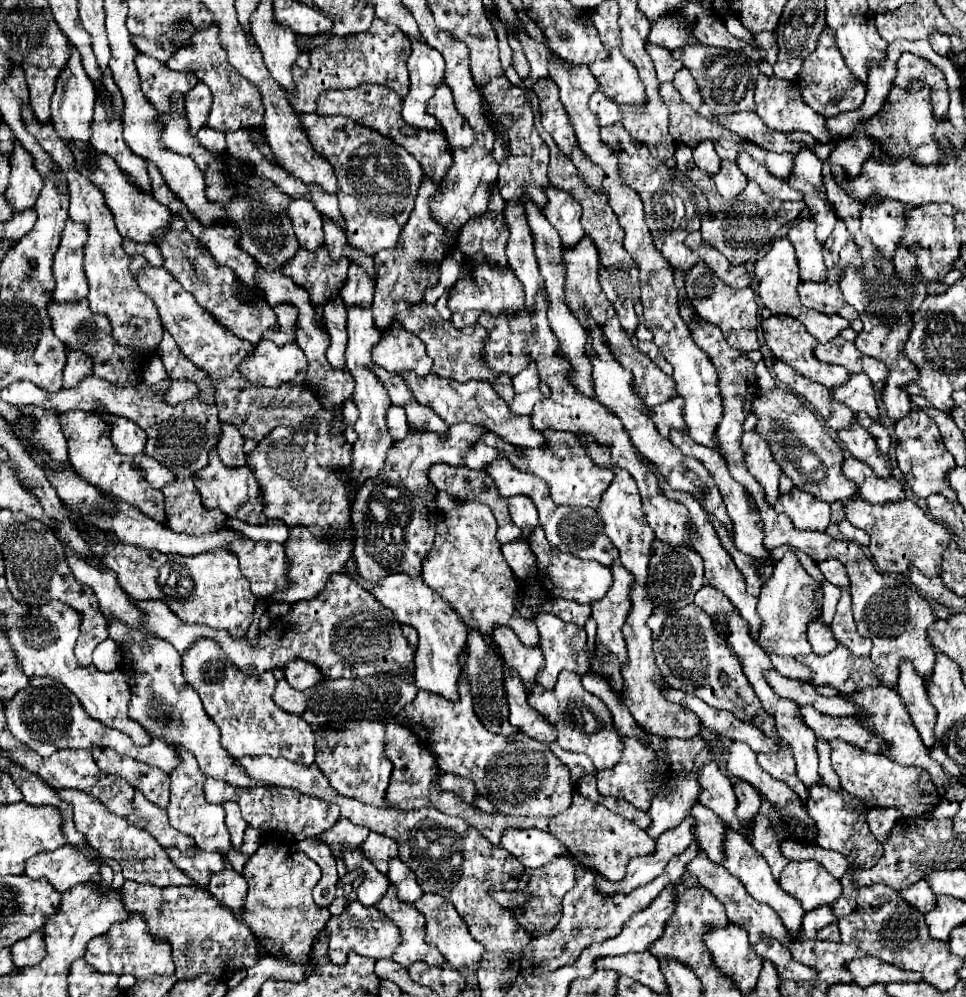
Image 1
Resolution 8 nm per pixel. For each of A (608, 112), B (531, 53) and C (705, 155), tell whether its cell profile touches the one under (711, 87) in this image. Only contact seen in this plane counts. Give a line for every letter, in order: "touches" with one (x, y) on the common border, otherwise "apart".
A: apart
B: apart
C: apart

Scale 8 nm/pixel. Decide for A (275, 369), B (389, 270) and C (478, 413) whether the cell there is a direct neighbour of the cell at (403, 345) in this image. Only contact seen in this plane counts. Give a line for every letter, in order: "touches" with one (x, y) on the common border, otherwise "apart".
A: apart
B: touches (388, 327)
C: touches (415, 373)

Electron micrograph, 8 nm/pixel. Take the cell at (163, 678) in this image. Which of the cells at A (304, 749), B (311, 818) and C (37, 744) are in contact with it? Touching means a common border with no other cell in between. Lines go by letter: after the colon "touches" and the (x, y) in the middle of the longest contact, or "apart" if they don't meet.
A: touches (204, 709)
B: touches (230, 783)
C: touches (163, 739)

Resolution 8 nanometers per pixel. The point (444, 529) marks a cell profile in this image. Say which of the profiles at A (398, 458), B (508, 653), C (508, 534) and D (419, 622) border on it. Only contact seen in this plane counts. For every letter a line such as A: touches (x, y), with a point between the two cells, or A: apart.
A: touches (432, 545)
B: touches (515, 633)
C: touches (493, 515)
D: touches (445, 602)

